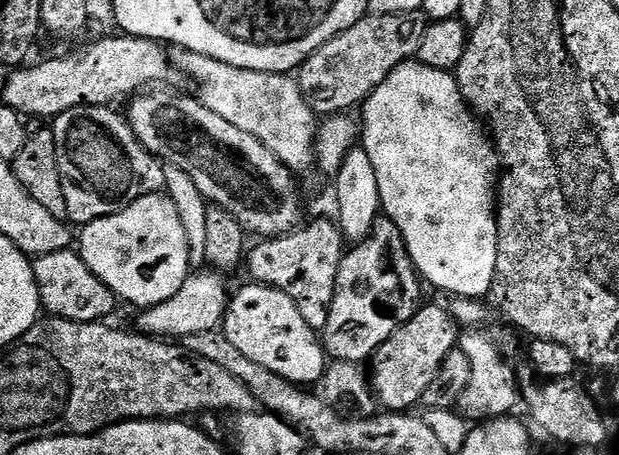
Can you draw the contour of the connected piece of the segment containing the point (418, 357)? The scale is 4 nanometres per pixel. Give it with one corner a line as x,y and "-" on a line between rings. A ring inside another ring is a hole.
425,304
374,353
370,363
371,388
389,412
409,412
418,405
446,355
460,341
460,326
445,306

